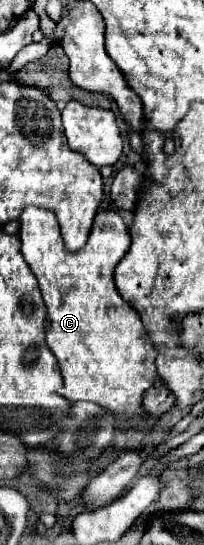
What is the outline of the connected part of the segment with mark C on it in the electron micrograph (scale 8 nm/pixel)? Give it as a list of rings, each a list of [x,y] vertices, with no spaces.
[[[25,207],[19,217],[19,239],[21,239],[21,253],[39,281],[45,307],[49,307],[45,323],[45,343],[57,357],[63,375],[63,387],[59,389],[59,393],[71,403],[73,401],[101,403],[101,407],[117,415],[119,423],[127,419],[145,421],[145,415],[141,415],[141,391],[145,391],[145,387],[149,387],[155,379],[157,349],[153,347],[145,331],[141,317],[127,301],[121,299],[113,281],[113,271],[131,245],[131,235],[123,217],[111,207],[99,209],[85,247],[81,251],[71,253],[63,245],[59,223],[53,211],[39,207]]]

